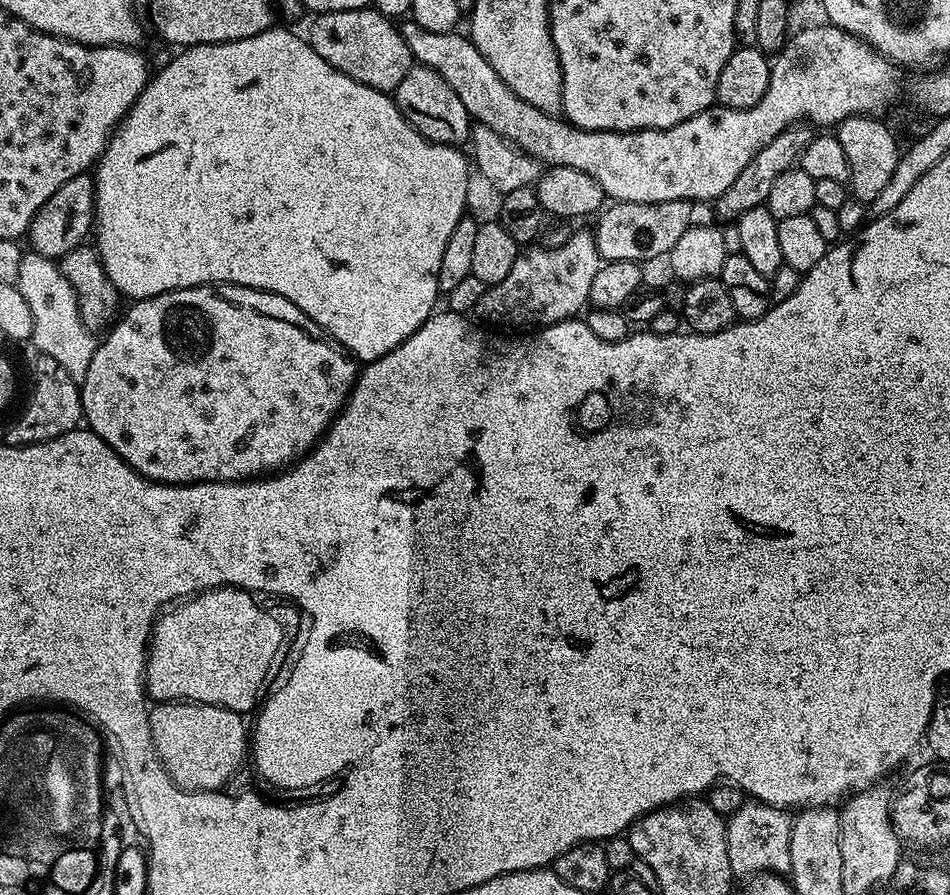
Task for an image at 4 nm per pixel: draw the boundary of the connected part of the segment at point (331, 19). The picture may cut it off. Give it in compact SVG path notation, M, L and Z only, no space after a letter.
M375 7L322 12L311 17L312 25L306 31L308 44L326 58L334 70L362 82L379 92L395 93L398 82L414 66L414 61L399 27Z

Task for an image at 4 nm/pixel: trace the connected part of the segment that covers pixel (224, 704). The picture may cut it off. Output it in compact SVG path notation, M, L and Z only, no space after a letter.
M221 586L219 588L210 588L206 592L198 592L195 596L187 597L183 602L169 607L167 611L157 619L146 653L146 671L144 673L144 687L147 695L151 697L153 701L213 704L219 708L228 708L232 712L241 714L247 713L246 710L253 706L256 700L255 690L256 684L258 684L258 678L252 673L252 632L272 632L272 630L268 630L270 624L266 622L266 616L260 614L265 605L261 603L261 601L256 601L255 598L257 599L257 597L253 595L251 591L246 590L246 592L243 592L242 589L244 588L240 586Z

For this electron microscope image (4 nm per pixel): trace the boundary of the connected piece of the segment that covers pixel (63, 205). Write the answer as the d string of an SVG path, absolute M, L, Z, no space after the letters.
M81 174L70 178L40 207L32 225L28 227L26 240L29 240L31 251L49 256L54 261L59 261L70 250L81 247L84 240L89 239L94 228L96 218L96 182L91 175Z

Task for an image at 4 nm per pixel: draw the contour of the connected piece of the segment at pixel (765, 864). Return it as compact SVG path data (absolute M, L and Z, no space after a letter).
M748 802L744 804L731 817L727 817L728 826L728 853L730 854L730 866L733 877L751 878L761 874L788 874L791 873L790 866L790 840L793 821L789 813L782 808L771 808L769 804L759 802Z

